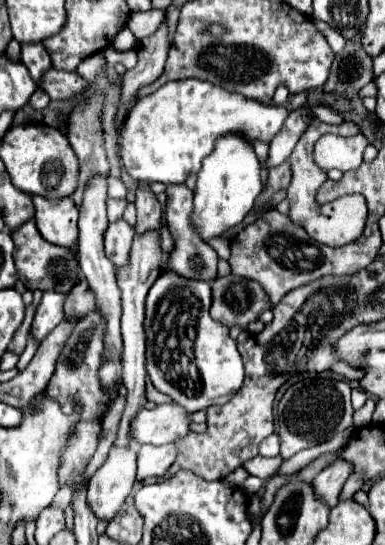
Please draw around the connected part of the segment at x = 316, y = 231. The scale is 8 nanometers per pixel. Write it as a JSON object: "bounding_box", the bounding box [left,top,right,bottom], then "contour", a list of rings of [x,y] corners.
{"bounding_box":[288,120,368,246],"contour":[[[314,120],[306,132],[302,134],[300,142],[296,144],[292,156],[290,156],[290,166],[292,166],[292,182],[288,186],[288,202],[290,202],[290,214],[288,218],[292,220],[292,224],[298,224],[306,230],[306,234],[310,238],[314,238],[318,244],[326,244],[326,246],[344,246],[350,244],[352,240],[356,240],[362,234],[362,228],[366,224],[366,216],[368,216],[368,208],[366,208],[366,200],[358,194],[354,196],[342,196],[334,202],[328,202],[324,206],[318,206],[314,196],[316,190],[320,188],[320,184],[326,180],[326,172],[322,172],[314,160],[312,160],[312,148],[316,144],[316,140],[322,134],[338,134],[338,136],[354,136],[358,134],[360,128],[351,121],[345,121],[343,124],[322,124],[320,120]]]}

